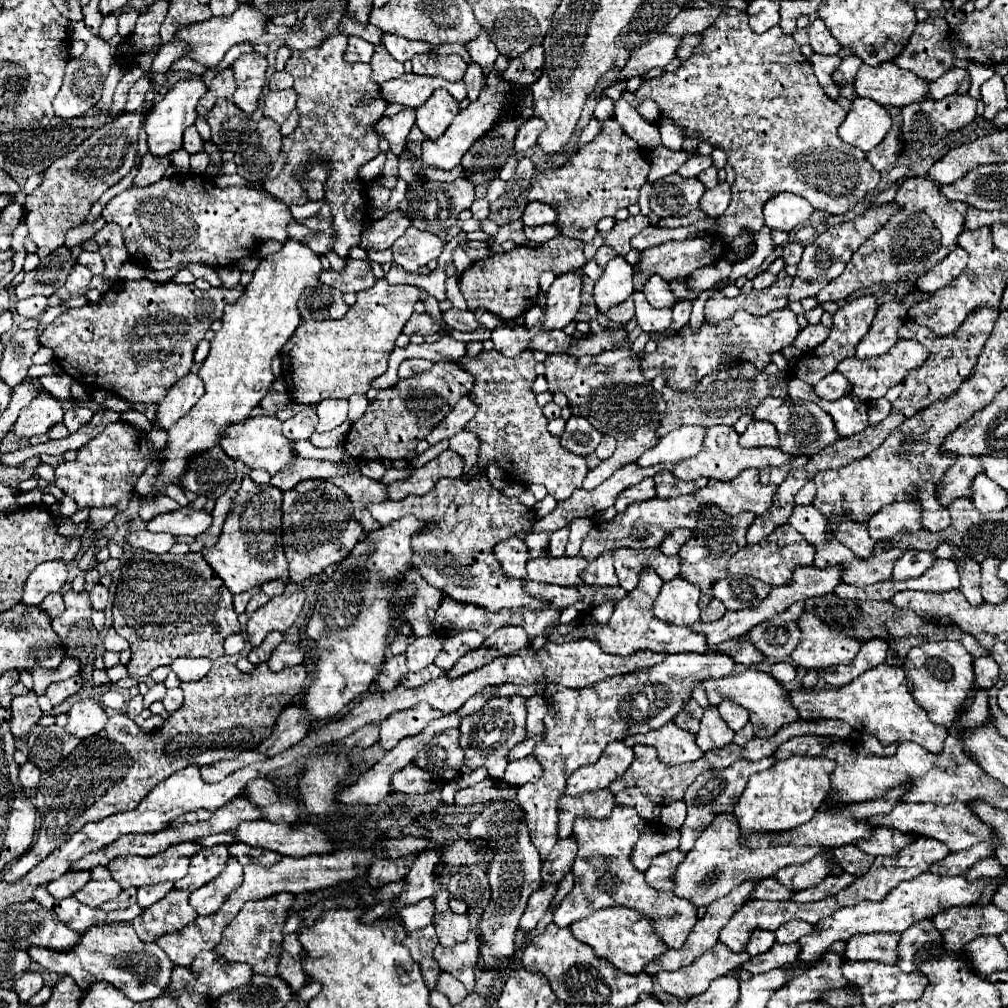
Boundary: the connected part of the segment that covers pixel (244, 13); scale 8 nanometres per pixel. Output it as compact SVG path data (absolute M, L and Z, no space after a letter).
M241 4L233 14L225 16L225 18L211 18L207 22L197 24L197 26L189 26L189 30L181 30L181 34L177 34L175 38L185 40L193 46L193 50L187 54L189 58L195 58L209 68L215 68L223 60L225 52L231 46L241 44L241 42L257 42L265 34L265 26L267 26L269 20L271 20L269 16L261 14L251 4Z

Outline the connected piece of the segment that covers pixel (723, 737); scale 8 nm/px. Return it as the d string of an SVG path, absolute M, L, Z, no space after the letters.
M717 708L705 710L705 716L701 720L701 730L697 734L697 746L703 752L723 748L733 742L733 730L727 726L727 722L719 716Z

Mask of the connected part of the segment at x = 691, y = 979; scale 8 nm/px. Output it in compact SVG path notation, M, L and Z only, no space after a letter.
M717 942L713 950L707 950L701 958L697 958L697 962L683 966L681 970L675 970L675 972L659 972L655 978L665 992L681 1000L687 1000L691 996L705 992L711 980L733 972L749 958L751 956L745 950L733 952L723 942Z

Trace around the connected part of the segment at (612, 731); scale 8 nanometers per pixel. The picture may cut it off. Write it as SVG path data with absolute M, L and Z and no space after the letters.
M667 654L665 660L649 670L637 670L625 676L613 676L589 688L565 688L561 684L547 684L545 702L545 738L535 744L533 752L543 766L543 778L519 788L517 802L525 812L529 836L533 846L545 860L559 840L557 836L557 798L565 792L565 780L581 766L595 764L605 746L615 740L625 740L633 734L647 734L671 722L689 702L693 684L705 678L729 676L735 662L727 654Z

